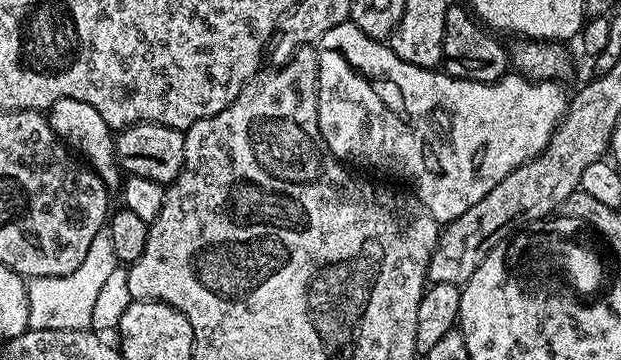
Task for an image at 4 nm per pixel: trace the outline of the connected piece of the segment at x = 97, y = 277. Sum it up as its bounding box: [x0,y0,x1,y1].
[28,231,119,331]

